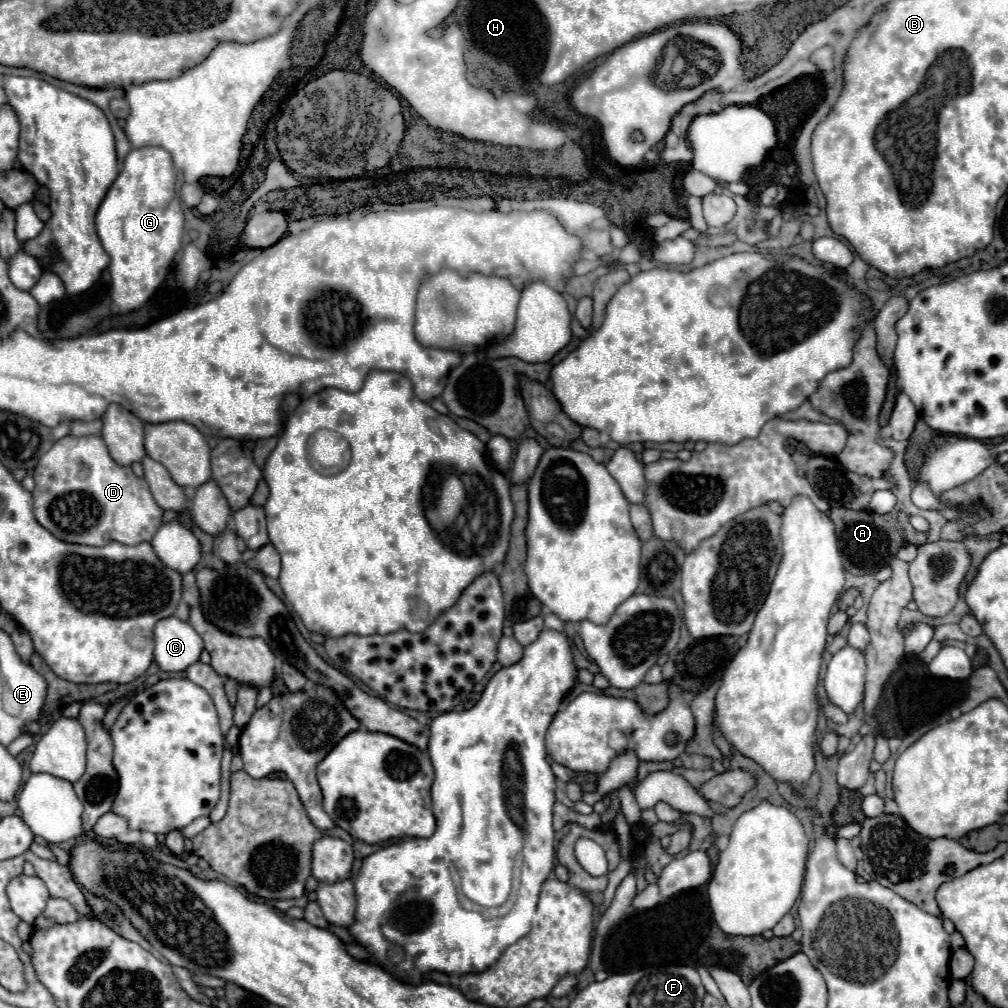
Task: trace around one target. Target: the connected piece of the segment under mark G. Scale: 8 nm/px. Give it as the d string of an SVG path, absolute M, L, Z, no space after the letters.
M140 147L128 153L120 175L96 213L96 233L110 255L112 301L120 313L140 309L164 281L184 233L184 213L176 195L176 171L168 151Z

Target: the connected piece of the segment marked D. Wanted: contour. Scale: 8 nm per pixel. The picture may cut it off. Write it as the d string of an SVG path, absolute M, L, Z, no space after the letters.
M66 435L52 445L48 453L44 453L34 469L36 487L32 491L34 497L34 515L42 527L46 527L54 537L66 543L82 543L102 547L110 541L118 541L124 545L136 545L144 541L152 541L152 535L162 525L164 509L152 499L148 491L148 483L142 477L136 477L130 467L120 467L104 447L104 441L98 435L74 437Z

